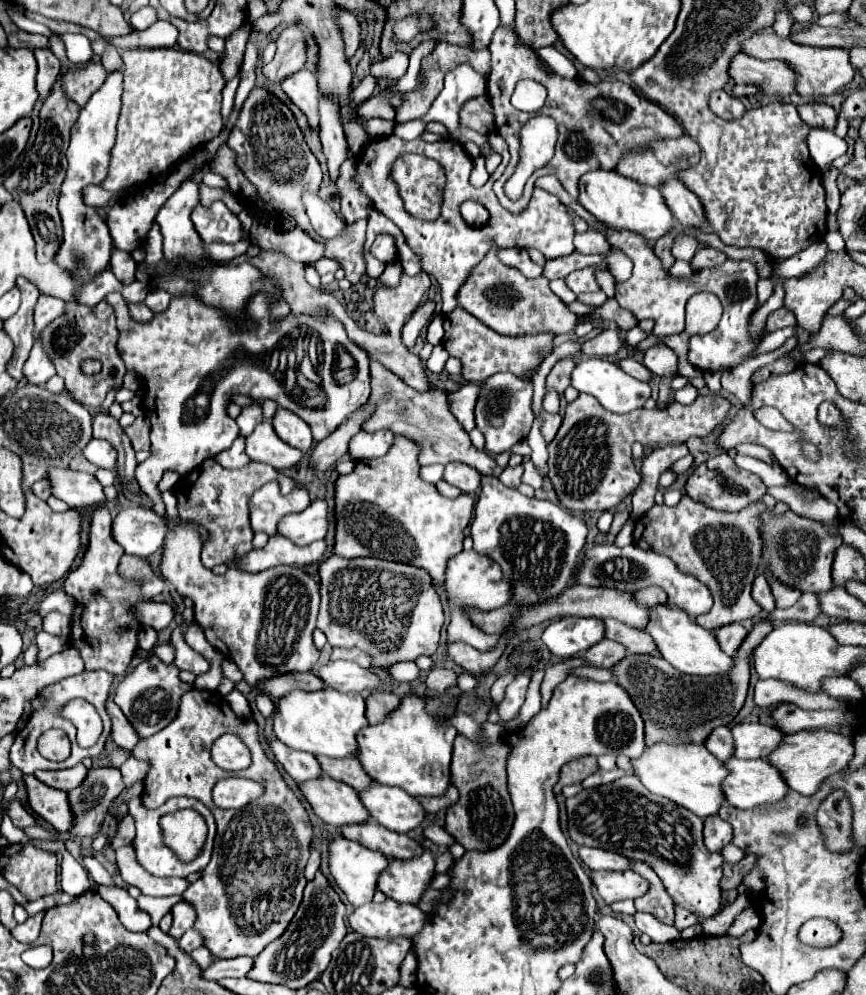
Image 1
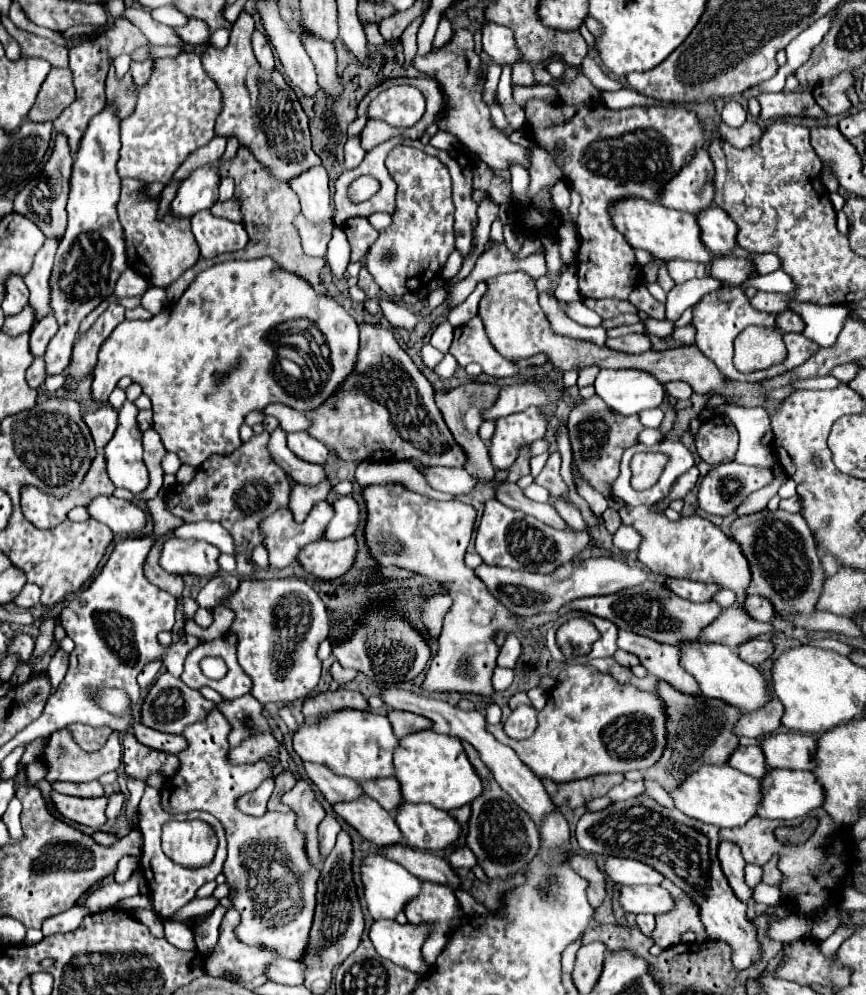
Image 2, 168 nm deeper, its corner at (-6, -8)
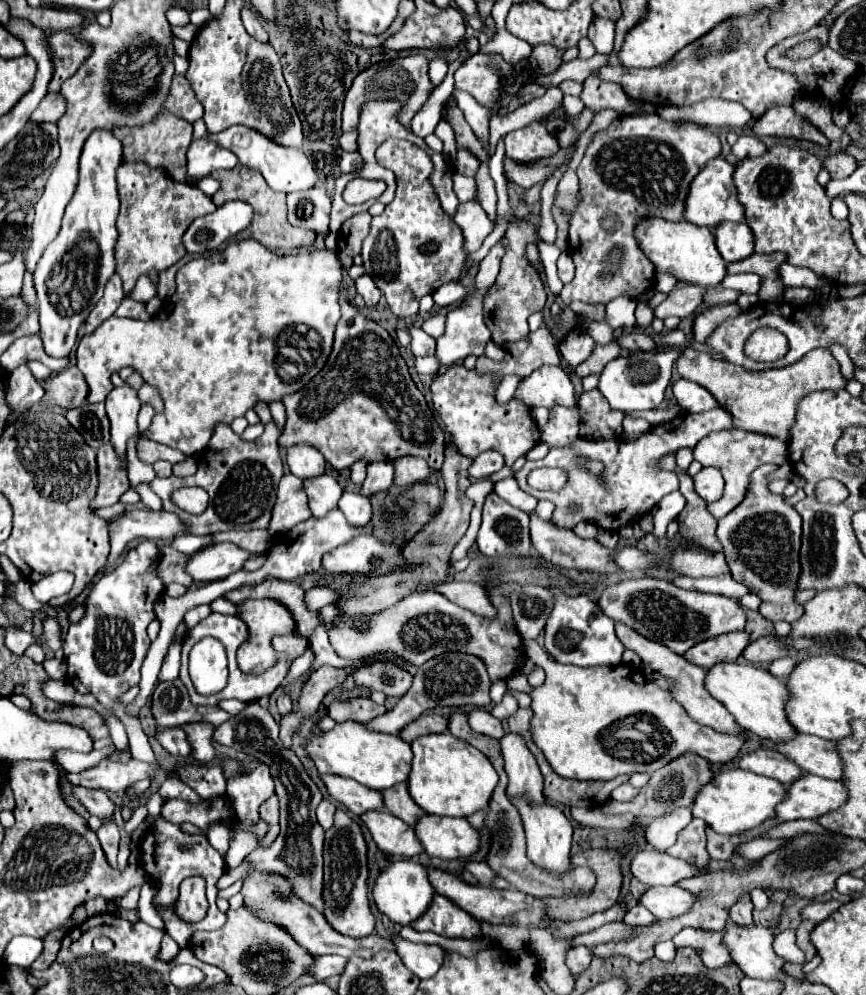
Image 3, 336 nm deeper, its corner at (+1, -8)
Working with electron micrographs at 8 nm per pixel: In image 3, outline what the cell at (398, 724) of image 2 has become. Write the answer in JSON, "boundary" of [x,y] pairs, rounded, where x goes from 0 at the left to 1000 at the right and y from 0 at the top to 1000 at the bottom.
{"boundary":[[[497,715],[497,717],[490,717],[478,729],[471,729],[469,733],[464,733],[462,741],[469,747],[476,747],[478,743],[483,743],[487,739],[513,737],[513,735],[517,735],[517,721],[515,719],[508,719],[503,715]]]}

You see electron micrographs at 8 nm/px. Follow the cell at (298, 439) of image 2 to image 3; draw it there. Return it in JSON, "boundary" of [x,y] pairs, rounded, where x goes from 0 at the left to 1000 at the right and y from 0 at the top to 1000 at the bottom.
{"boundary":[[[342,447],[333,451],[333,467],[335,473],[349,483],[363,481],[376,475],[374,459],[360,447]]]}

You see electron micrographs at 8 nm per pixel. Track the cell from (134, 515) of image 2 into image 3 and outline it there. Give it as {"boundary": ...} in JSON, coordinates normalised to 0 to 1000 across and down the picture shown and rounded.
{"boundary":[[[157,512],[145,514],[141,520],[134,520],[127,524],[127,556],[122,567],[112,578],[119,578],[122,572],[132,568],[145,552],[148,544],[157,540],[169,542],[201,542],[208,538],[217,538],[217,528],[203,518],[194,514],[173,514],[173,512]]]}

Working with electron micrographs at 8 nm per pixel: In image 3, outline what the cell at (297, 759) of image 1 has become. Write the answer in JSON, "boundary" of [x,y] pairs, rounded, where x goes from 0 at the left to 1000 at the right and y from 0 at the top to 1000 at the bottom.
{"boundary":[[[372,779],[372,785],[374,785],[381,801],[397,807],[397,811],[411,819],[418,819],[423,815],[443,813],[441,797],[436,797],[432,793],[423,793],[423,791],[413,789],[411,785],[404,785],[400,781],[386,781],[386,779]]]}

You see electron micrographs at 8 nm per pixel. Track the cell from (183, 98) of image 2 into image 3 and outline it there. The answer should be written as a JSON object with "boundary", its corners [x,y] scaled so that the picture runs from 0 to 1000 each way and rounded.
{"boundary":[[[201,75],[201,85],[196,89],[196,97],[192,102],[192,110],[199,116],[206,116],[219,124],[224,124],[226,120],[233,118],[233,106],[226,99],[224,91],[219,89],[219,83],[215,77],[206,77]]]}

